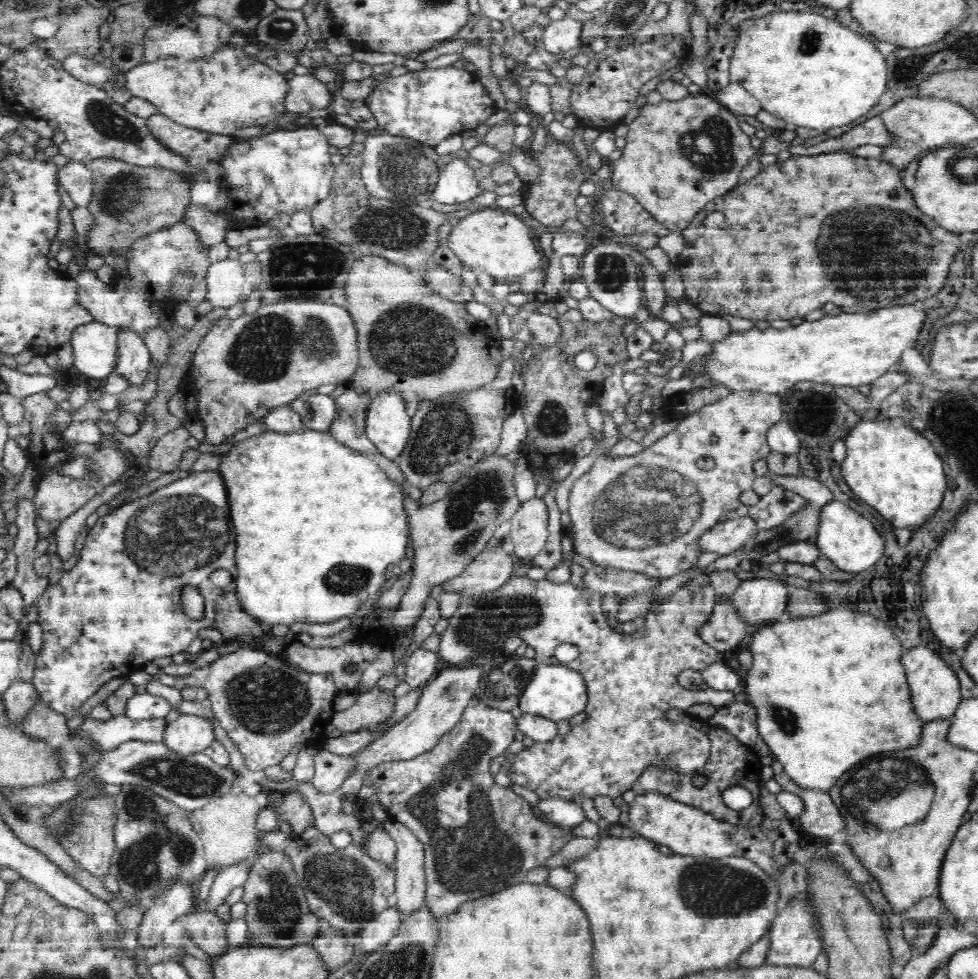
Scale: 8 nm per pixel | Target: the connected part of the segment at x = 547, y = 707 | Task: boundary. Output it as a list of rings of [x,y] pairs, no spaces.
[[[538,664],[529,680],[519,699],[519,707],[523,714],[529,713],[558,723],[562,720],[568,721],[576,714],[586,711],[589,699],[585,681],[580,673],[568,668],[566,664]]]

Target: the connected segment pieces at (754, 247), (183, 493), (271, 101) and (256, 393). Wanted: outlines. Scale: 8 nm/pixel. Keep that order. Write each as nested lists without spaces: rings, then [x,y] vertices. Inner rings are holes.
[[[845,151],[822,153],[814,156],[792,155],[792,157],[790,157],[787,160],[777,160],[776,162],[763,167],[762,170],[756,176],[754,176],[754,178],[748,180],[748,182],[737,184],[737,186],[734,186],[734,188],[728,191],[726,194],[716,197],[711,202],[708,202],[708,205],[703,208],[703,210],[694,218],[694,221],[691,223],[691,225],[688,226],[688,229],[682,231],[683,240],[685,241],[685,248],[684,251],[680,253],[680,256],[678,256],[676,262],[674,262],[674,266],[678,268],[680,274],[682,275],[682,280],[684,281],[685,287],[685,296],[687,298],[687,301],[692,303],[694,306],[698,307],[698,309],[700,309],[700,311],[702,311],[703,314],[718,315],[719,317],[722,317],[724,314],[732,314],[732,316],[740,316],[740,318],[746,318],[746,320],[751,320],[753,322],[757,320],[766,320],[766,322],[772,322],[773,320],[778,319],[792,320],[792,318],[796,318],[796,316],[804,317],[809,312],[812,312],[812,310],[816,310],[816,308],[823,309],[824,305],[827,303],[838,306],[841,312],[844,313],[853,312],[854,310],[865,311],[868,309],[878,309],[888,306],[902,306],[902,304],[920,302],[926,300],[926,298],[932,298],[932,296],[936,296],[936,294],[940,292],[943,285],[949,279],[949,273],[954,261],[954,256],[961,252],[961,235],[949,232],[948,230],[941,228],[941,226],[936,224],[932,218],[929,218],[926,214],[924,214],[924,212],[921,212],[914,203],[911,191],[909,191],[908,188],[904,187],[900,177],[900,171],[896,170],[896,167],[892,166],[892,164],[884,162],[884,159],[882,158],[862,158]],[[890,192],[897,192],[897,195],[895,197],[890,197]],[[712,212],[720,212],[724,214],[726,224],[720,225],[718,228],[707,229],[704,225],[704,219]]]
[[[218,470],[203,471],[199,473],[192,473],[186,478],[178,479],[171,482],[164,488],[156,490],[154,493],[140,498],[138,500],[124,503],[123,505],[114,508],[114,514],[107,513],[99,517],[96,521],[94,528],[89,530],[90,536],[85,539],[85,544],[81,549],[80,558],[74,568],[64,572],[60,578],[60,586],[62,590],[52,590],[47,588],[44,594],[38,598],[36,606],[38,607],[39,619],[37,622],[44,628],[42,640],[44,641],[44,648],[42,654],[35,660],[38,670],[35,670],[33,678],[33,686],[36,687],[39,699],[44,705],[51,707],[52,710],[58,714],[65,715],[70,712],[76,712],[86,700],[89,700],[99,688],[107,684],[113,678],[130,677],[136,671],[142,670],[142,666],[154,660],[154,658],[164,658],[164,656],[171,656],[176,652],[184,652],[190,646],[190,642],[198,637],[198,632],[202,628],[210,628],[214,624],[215,617],[215,604],[216,599],[226,593],[235,592],[235,584],[232,580],[226,586],[218,588],[210,581],[210,574],[215,570],[228,570],[233,578],[236,578],[236,562],[234,562],[234,550],[236,548],[228,548],[228,534],[229,542],[236,540],[236,533],[233,524],[226,520],[226,516],[222,516],[222,510],[228,512],[228,490],[226,482],[223,481],[223,475]],[[189,584],[197,588],[204,597],[205,609],[204,616],[200,619],[191,619],[183,610],[181,610],[180,594],[182,588]]]
[[[226,46],[217,50],[212,57],[202,60],[182,60],[182,58],[168,57],[154,62],[141,62],[138,66],[127,70],[121,82],[133,96],[151,102],[160,114],[166,115],[178,124],[189,129],[198,129],[206,133],[233,136],[236,130],[247,126],[258,126],[275,122],[284,110],[284,97],[287,96],[288,81],[284,73],[272,70],[252,56],[244,54],[243,48]]]
[[[288,299],[269,305],[260,305],[254,316],[243,312],[238,320],[222,318],[212,326],[194,354],[190,382],[182,384],[182,390],[196,396],[196,408],[191,417],[202,421],[206,429],[204,442],[222,444],[236,434],[261,419],[276,407],[288,405],[306,390],[318,388],[322,384],[345,383],[359,363],[357,332],[348,309],[333,302],[312,299]]]

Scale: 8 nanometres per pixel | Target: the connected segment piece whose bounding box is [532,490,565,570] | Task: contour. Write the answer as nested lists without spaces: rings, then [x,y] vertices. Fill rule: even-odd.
[[[548,491],[543,498],[546,506],[549,510],[549,537],[542,552],[532,558],[535,566],[540,566],[546,570],[554,568],[561,560],[561,540],[565,533],[560,522],[560,514],[562,511],[558,509],[556,505],[556,499],[554,499],[556,492]]]

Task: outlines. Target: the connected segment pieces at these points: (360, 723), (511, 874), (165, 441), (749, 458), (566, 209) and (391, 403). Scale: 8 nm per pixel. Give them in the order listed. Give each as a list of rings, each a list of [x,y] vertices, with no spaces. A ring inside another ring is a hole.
[[[374,686],[372,690],[358,696],[356,704],[336,712],[331,723],[343,734],[373,728],[390,718],[396,702],[394,692]]]
[[[476,697],[470,700],[460,722],[429,752],[411,760],[380,764],[366,776],[376,789],[376,800],[386,808],[390,819],[406,826],[422,841],[427,886],[425,906],[441,925],[446,915],[456,912],[464,903],[526,882],[530,870],[547,866],[548,858],[574,837],[566,827],[559,828],[538,820],[528,801],[510,788],[499,786],[490,773],[492,759],[504,754],[514,742],[518,730],[516,720],[510,711],[491,708]]]
[[[183,426],[164,434],[150,452],[147,462],[149,468],[162,473],[177,470],[182,454],[189,449],[186,444],[188,438],[190,438],[189,430]]]
[[[756,390],[731,391],[726,398],[685,415],[672,431],[638,454],[612,458],[609,450],[605,450],[592,470],[578,478],[568,499],[572,551],[589,558],[595,565],[612,566],[660,580],[692,567],[701,554],[697,545],[700,535],[718,525],[726,512],[736,510],[744,490],[753,488],[757,477],[754,462],[771,452],[766,440],[767,430],[782,420],[782,400],[778,396]],[[702,458],[712,458],[714,468],[698,468],[698,460]]]
[[[550,140],[548,148],[544,148],[540,152],[540,156],[536,158],[536,162],[544,168],[542,176],[538,180],[532,180],[528,186],[528,194],[526,194],[526,208],[527,212],[538,222],[546,226],[555,227],[557,230],[562,228],[564,220],[576,218],[576,196],[580,182],[584,180],[578,156],[574,150],[570,150],[568,146],[560,144],[557,140]]]
[[[384,390],[370,400],[365,414],[366,435],[392,461],[402,454],[411,433],[406,407],[399,391]]]

